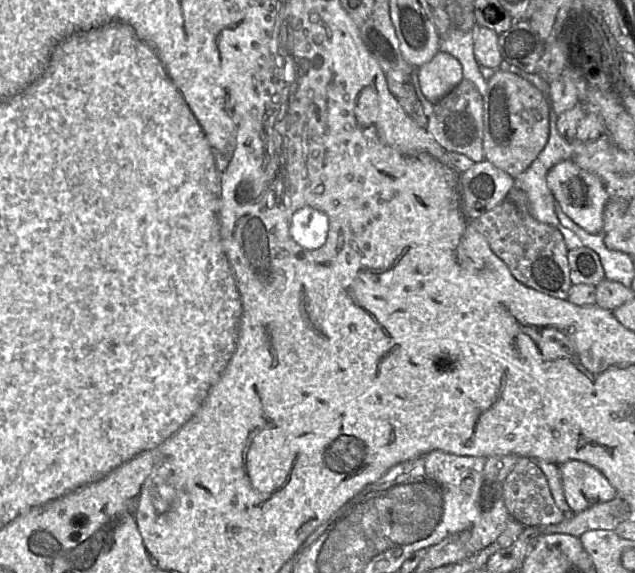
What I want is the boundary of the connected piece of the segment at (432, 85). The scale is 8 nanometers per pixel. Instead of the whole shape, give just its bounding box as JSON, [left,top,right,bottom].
[416,51,462,104]

